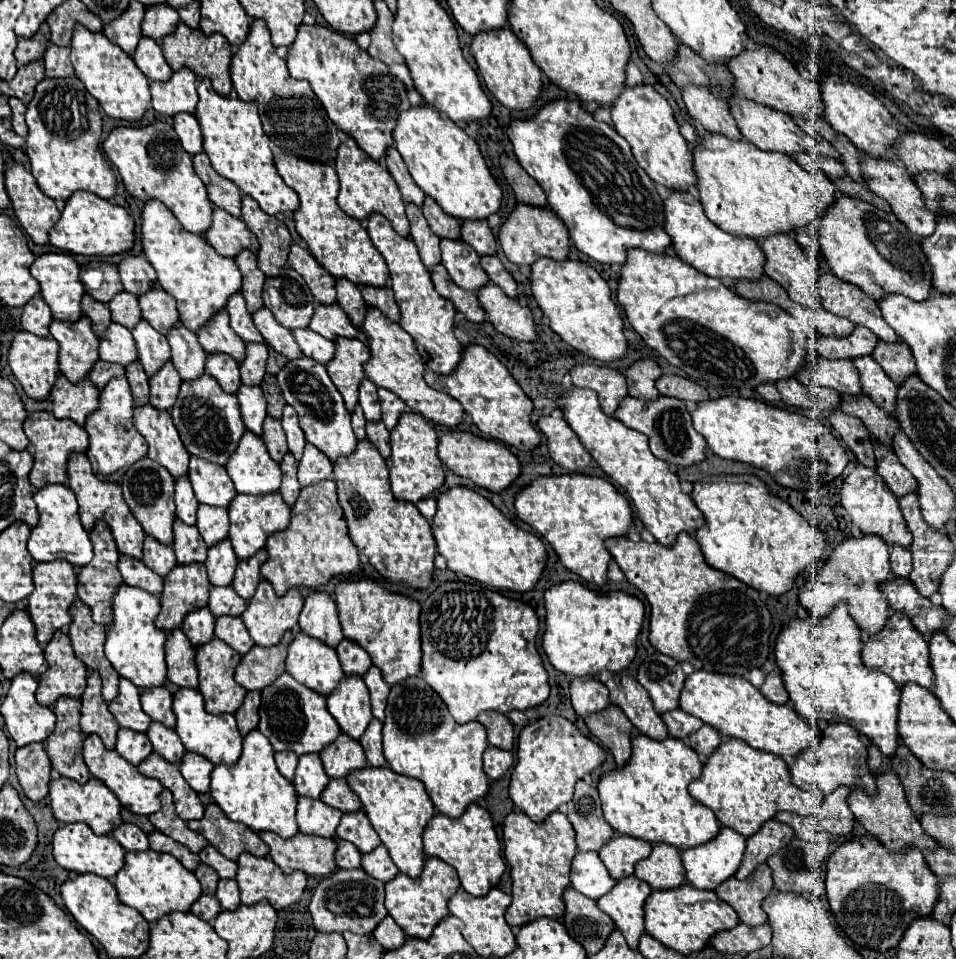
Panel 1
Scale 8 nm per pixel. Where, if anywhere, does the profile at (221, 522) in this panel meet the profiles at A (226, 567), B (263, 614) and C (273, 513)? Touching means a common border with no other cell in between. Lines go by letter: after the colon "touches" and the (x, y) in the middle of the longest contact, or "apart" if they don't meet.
A: touches (218, 542)
B: apart
C: touches (229, 522)

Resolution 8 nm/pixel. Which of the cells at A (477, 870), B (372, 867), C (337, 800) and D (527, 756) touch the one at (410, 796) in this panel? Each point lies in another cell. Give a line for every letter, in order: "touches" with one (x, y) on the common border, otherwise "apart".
A: touches (422, 835)
B: touches (390, 856)
C: touches (354, 792)
D: apart

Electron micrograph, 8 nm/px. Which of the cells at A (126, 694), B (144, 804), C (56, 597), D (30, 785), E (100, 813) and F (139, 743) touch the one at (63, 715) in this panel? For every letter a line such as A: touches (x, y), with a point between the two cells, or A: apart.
A: apart
B: touches (83, 757)
C: apart
D: touches (46, 753)
E: touches (77, 780)
F: apart

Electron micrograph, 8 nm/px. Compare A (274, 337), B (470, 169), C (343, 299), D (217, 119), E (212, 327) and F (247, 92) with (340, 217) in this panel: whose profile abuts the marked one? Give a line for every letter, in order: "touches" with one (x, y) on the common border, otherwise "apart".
A: apart
B: apart
C: touches (348, 280)
D: touches (285, 182)
E: apart
F: touches (305, 157)

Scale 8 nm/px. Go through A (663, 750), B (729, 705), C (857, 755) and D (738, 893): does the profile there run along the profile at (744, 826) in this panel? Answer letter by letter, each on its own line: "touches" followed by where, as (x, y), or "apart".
A: touches (699, 800)
B: touches (754, 746)
C: touches (799, 786)
D: apart

